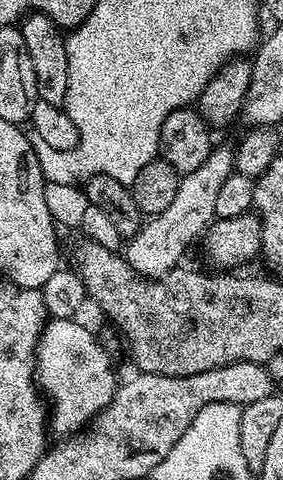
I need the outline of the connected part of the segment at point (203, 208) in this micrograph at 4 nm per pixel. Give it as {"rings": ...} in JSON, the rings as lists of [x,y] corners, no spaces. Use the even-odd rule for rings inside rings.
{"rings":[[[214,147],[207,162],[181,177],[179,191],[163,214],[148,217],[123,248],[125,261],[141,276],[160,278],[182,263],[181,255],[192,240],[200,241],[215,219],[215,201],[223,182],[234,172],[234,149]]]}

